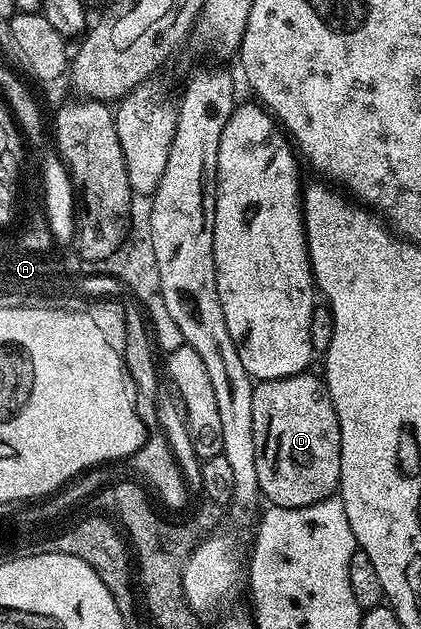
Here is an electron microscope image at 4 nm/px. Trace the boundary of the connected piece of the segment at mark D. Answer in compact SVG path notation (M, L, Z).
M311 372L258 382L252 392L252 432L256 440L256 480L261 497L271 506L304 508L335 497L340 480L340 424L326 383Z

